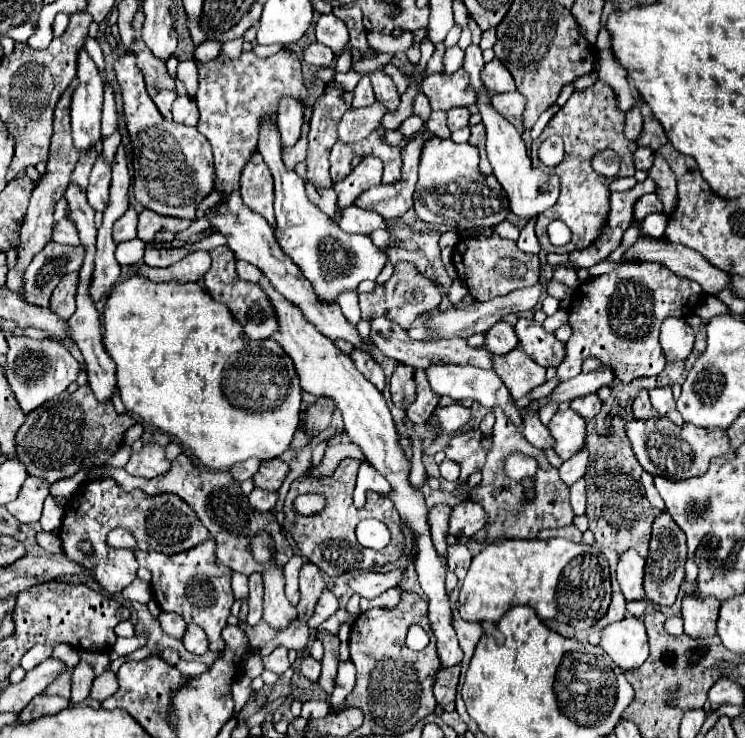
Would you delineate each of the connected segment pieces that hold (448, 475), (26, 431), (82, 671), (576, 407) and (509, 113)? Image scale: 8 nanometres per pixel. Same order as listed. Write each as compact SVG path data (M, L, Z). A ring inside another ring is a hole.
M445 459L441 465L439 465L439 469L441 469L441 477L443 479L447 479L447 481L457 481L459 479L459 465L455 463L455 461L451 461L451 459Z
M83 385L75 393L65 391L59 397L47 401L47 405L39 405L39 409L27 413L27 419L19 427L15 439L17 457L25 463L29 475L55 483L77 473L85 453L97 449L115 451L131 425L135 425L135 419L129 413L117 413L111 401L99 401L93 397L91 387Z
M79 663L79 665L73 667L73 673L71 673L71 697L75 699L75 703L81 703L81 701L87 699L93 679L95 679L93 669L87 663Z
M593 393L593 395L585 395L585 397L579 397L579 399L573 399L571 401L571 409L575 413L579 413L585 421L589 421L591 417L595 417L601 409L603 401Z
M517 91L513 93L499 93L491 97L493 107L499 109L501 115L505 117L523 117L523 109L525 109L525 97Z

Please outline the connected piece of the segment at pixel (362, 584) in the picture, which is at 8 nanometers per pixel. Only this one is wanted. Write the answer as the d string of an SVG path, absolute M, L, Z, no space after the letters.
M393 569L389 573L377 573L377 571L365 571L361 573L359 577L351 579L349 585L355 593L359 593L361 597L367 597L367 599L373 599L381 593L385 593L387 589L391 587L397 587L401 581L403 581L403 575L405 575L405 569Z

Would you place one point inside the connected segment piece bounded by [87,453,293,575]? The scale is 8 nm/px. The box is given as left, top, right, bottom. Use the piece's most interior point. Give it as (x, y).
(218, 501)

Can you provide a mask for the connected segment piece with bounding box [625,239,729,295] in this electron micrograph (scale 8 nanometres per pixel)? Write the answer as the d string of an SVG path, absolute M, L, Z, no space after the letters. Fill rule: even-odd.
M639 239L625 257L629 261L655 261L669 267L673 273L681 277L691 277L697 281L705 293L717 293L719 289L729 287L729 273L719 271L711 263L707 263L697 251L665 241L649 241Z

